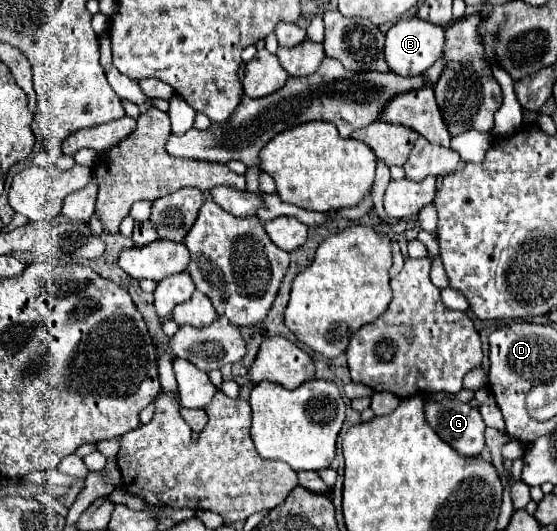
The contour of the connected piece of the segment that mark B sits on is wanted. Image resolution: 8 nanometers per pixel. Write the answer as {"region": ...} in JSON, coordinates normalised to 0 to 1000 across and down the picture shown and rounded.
{"region":[[[736,32],[715,40],[697,55],[693,81],[689,81],[689,107],[704,137],[722,145],[747,145],[758,141],[772,122],[779,122],[794,107],[794,81],[797,81],[794,51],[758,40],[750,32]]]}

